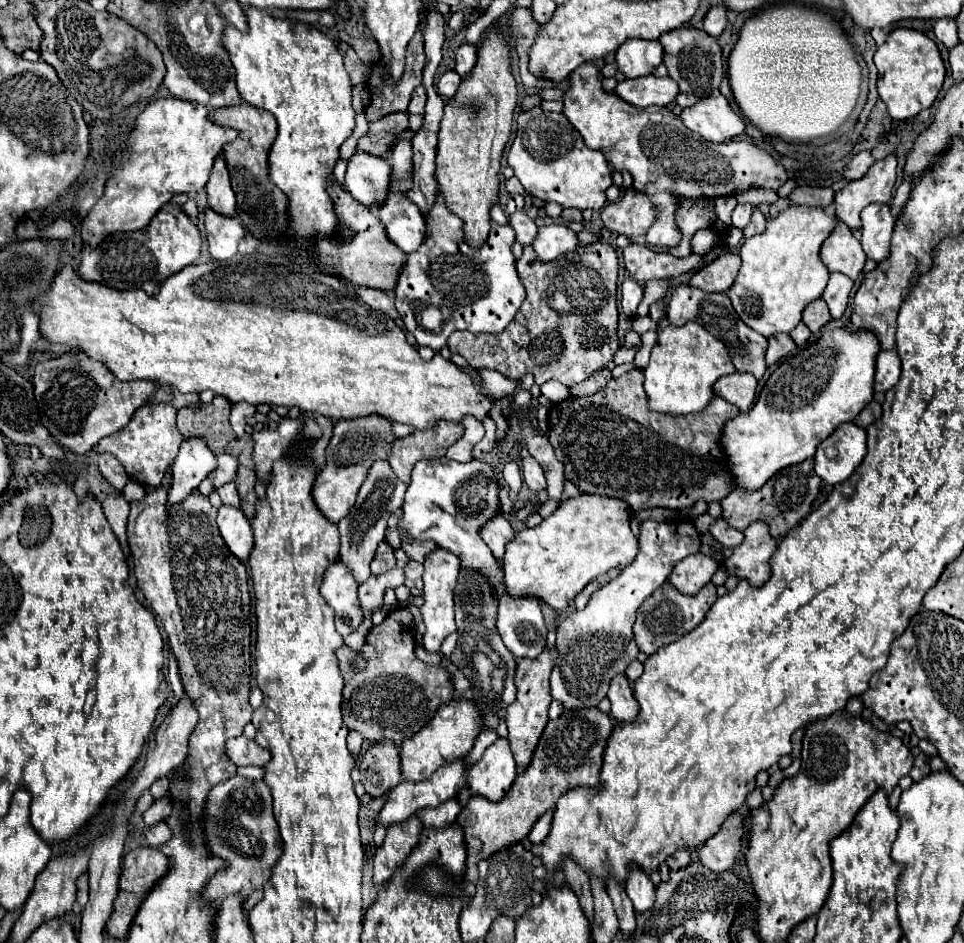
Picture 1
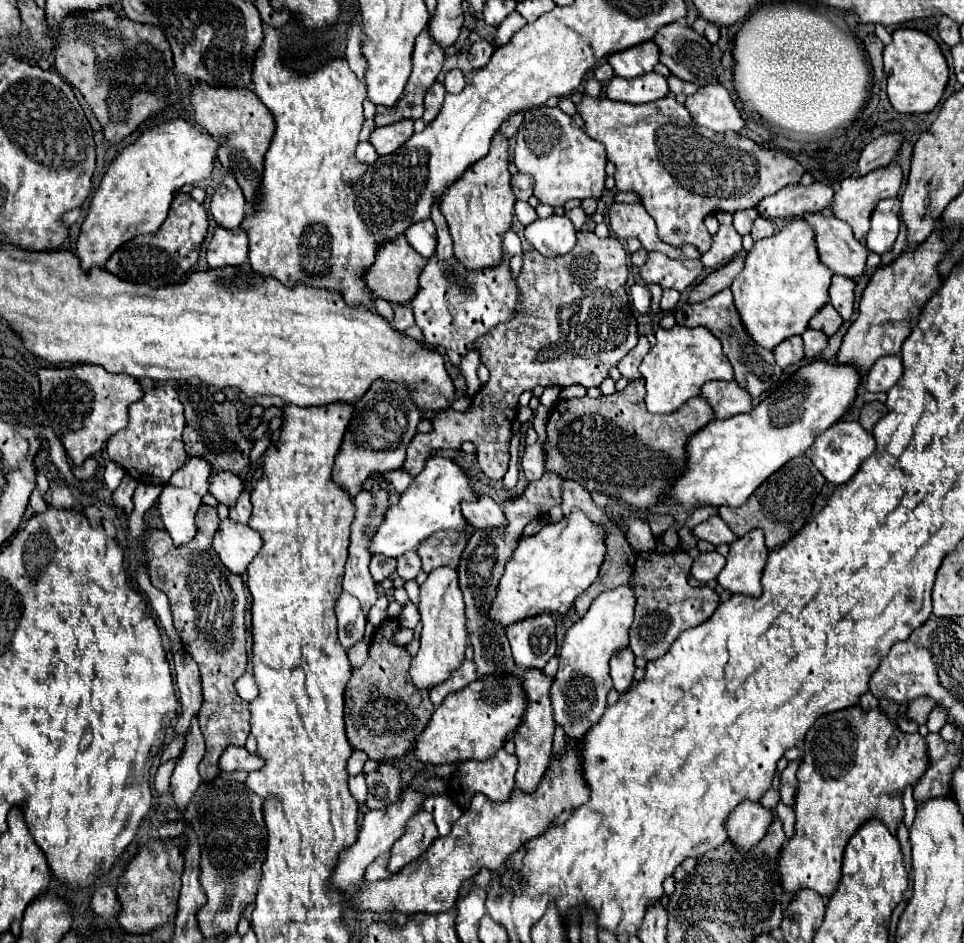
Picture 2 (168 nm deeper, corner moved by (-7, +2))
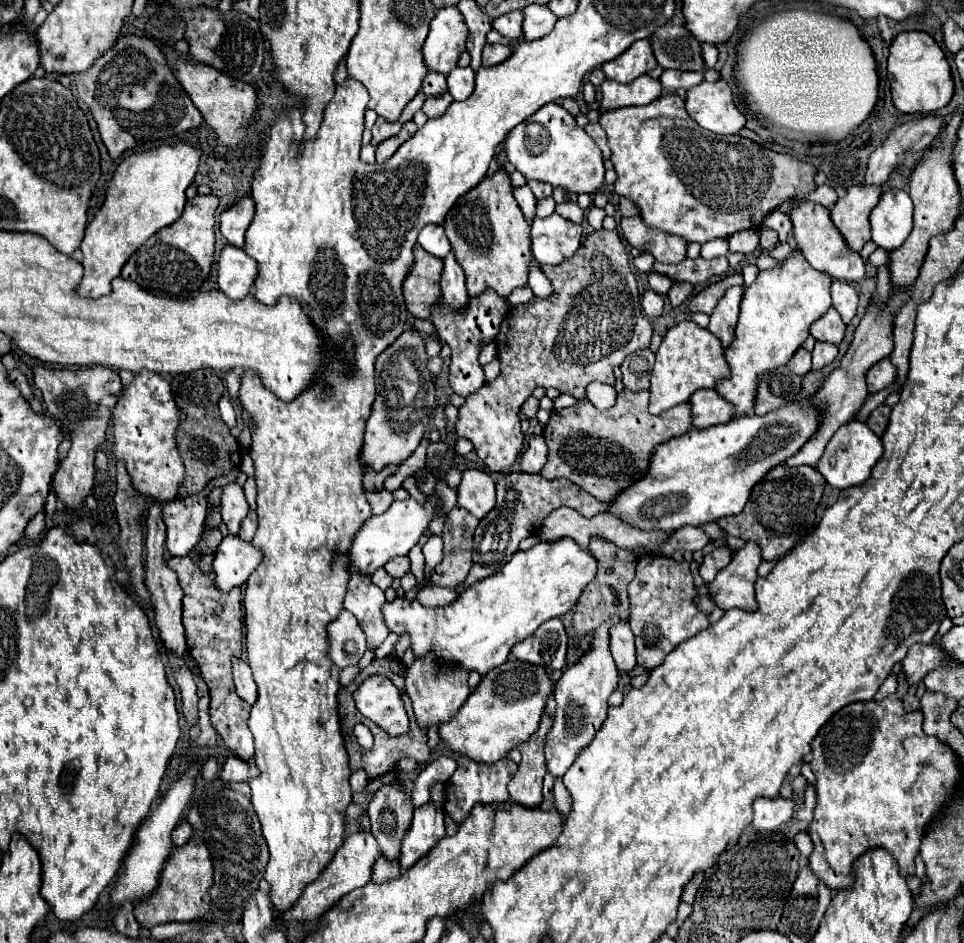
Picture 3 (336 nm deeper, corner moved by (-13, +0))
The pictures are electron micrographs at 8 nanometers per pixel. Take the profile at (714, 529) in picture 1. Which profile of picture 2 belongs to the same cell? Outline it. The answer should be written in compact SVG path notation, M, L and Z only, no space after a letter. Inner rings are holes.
M714 515L714 517L710 517L708 521L704 521L704 523L700 523L700 525L696 525L694 527L694 533L700 537L700 539L706 539L706 541L710 541L710 543L714 543L714 545L720 545L720 543L732 543L738 535L722 521L722 517L718 517L718 515Z

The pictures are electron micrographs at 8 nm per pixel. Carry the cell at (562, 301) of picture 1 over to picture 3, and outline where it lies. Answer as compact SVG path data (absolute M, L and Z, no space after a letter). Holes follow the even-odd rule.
M600 229L600 231L594 231L590 233L584 243L580 245L580 249L576 251L576 255L560 265L544 265L542 271L546 273L546 277L552 281L552 287L554 287L554 295L546 301L534 301L534 303L528 303L528 305L518 305L514 309L508 311L506 319L502 321L502 327L500 327L500 333L496 337L496 345L498 345L498 357L502 361L502 371L500 375L490 381L488 385L480 387L474 395L466 397L466 403L460 407L460 417L458 417L458 423L456 423L456 433L458 437L464 437L464 439L470 439L474 443L474 449L476 449L476 455L488 465L490 471L496 471L496 473L504 473L508 471L514 463L516 463L516 457L520 455L522 451L522 443L524 443L524 435L520 431L520 407L522 403L532 395L532 391L536 387L556 387L560 389L562 393L566 395L572 395L576 401L584 401L584 389L592 383L592 381L600 381L600 383L614 383L614 373L612 373L612 367L614 365L620 365L624 361L626 355L634 353L636 349L646 349L650 345L650 339L652 339L652 325L650 321L644 317L644 313L640 311L640 297L638 297L638 285L636 285L636 277L632 275L630 271L630 265L628 265L628 255L626 255L626 247L620 239L620 235L616 231L606 231L606 229Z

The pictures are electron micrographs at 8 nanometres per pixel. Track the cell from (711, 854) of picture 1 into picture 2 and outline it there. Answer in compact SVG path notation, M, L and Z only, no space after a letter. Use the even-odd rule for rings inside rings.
M742 801L726 821L728 841L738 847L740 853L750 851L768 831L772 823L772 813L760 803Z

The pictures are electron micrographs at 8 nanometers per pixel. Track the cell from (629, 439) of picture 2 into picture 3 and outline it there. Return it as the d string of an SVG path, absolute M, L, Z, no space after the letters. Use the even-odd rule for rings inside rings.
M622 389L618 393L616 405L612 409L606 411L598 411L592 403L584 401L584 403L576 403L572 407L560 409L560 411L552 411L550 413L550 421L546 423L546 445L548 445L548 463L544 465L542 475L546 479L568 479L572 483L576 483L578 487L582 487L586 493L590 493L592 497L596 497L598 501L612 501L622 489L626 489L628 485L632 485L636 479L640 479L644 475L644 471L648 469L648 459L654 451L656 445L672 439L672 437L680 437L684 435L690 425L692 425L692 417L690 417L690 403L680 403L660 415L652 415L648 413L646 407L646 391L628 391Z

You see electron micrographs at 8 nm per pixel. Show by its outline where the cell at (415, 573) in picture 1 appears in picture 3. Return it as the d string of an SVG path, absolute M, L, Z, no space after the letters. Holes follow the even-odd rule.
M408 557L392 559L392 561L388 561L388 563L384 565L384 569L386 569L386 573L388 573L390 577L398 579L398 577L402 577L404 573L408 573L408 571L410 571L410 559L408 559Z

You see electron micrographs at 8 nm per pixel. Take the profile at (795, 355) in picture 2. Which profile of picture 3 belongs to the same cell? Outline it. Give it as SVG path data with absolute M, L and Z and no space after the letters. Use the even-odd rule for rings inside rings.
M808 337L802 345L800 345L800 349L796 351L796 355L788 361L788 369L790 371L794 371L796 375L806 375L808 371L810 371L810 353L812 353L812 349L814 349L814 339L812 337Z

